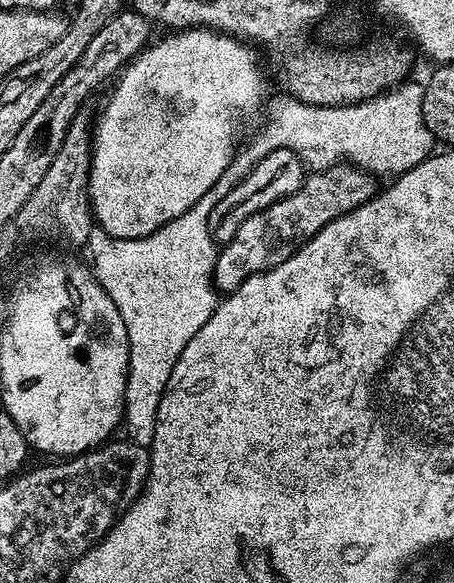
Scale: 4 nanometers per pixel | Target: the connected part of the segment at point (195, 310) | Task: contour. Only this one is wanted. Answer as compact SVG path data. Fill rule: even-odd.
M403 82L396 88L390 89L389 92L384 92L380 96L374 96L371 100L362 100L358 104L341 104L340 106L316 106L315 104L302 104L298 100L293 98L286 98L287 100L278 100L269 105L268 115L265 117L266 125L259 130L254 136L254 141L250 145L243 147L241 151L235 155L234 161L228 166L228 170L224 172L221 178L216 182L216 186L212 190L208 190L208 194L204 194L204 198L200 198L200 202L196 202L186 211L184 214L180 214L180 218L176 218L172 222L168 222L160 230L156 230L152 234L148 234L144 238L116 238L110 236L106 232L101 230L95 231L90 237L90 243L88 245L88 251L90 256L94 259L92 263L93 271L96 273L98 281L100 282L101 288L106 289L106 296L112 298L114 303L114 311L121 312L122 314L122 326L123 328L130 329L130 379L127 380L128 387L128 424L130 420L130 432L128 432L129 439L135 442L143 442L150 446L154 442L154 431L156 430L156 418L158 413L156 409L160 406L162 396L165 394L166 387L168 386L169 380L172 378L172 368L178 366L178 359L180 358L181 352L186 346L188 346L189 340L196 338L198 329L202 321L210 317L212 311L212 303L210 304L210 297L216 294L214 287L214 274L213 269L218 261L217 253L211 252L212 249L212 217L214 215L214 208L220 202L220 198L224 198L224 194L228 194L233 188L244 179L244 177L254 169L254 165L258 161L266 157L267 152L275 152L278 148L291 148L294 153L301 158L303 165L307 169L322 171L325 168L331 168L337 164L343 162L349 162L357 167L365 168L367 172L371 174L379 174L378 172L394 172L393 174L401 174L408 171L409 168L415 168L421 160L425 160L427 156L431 155L435 151L436 141L433 134L428 130L428 126L424 122L424 114L422 113L422 90L423 85L410 84L411 82Z

